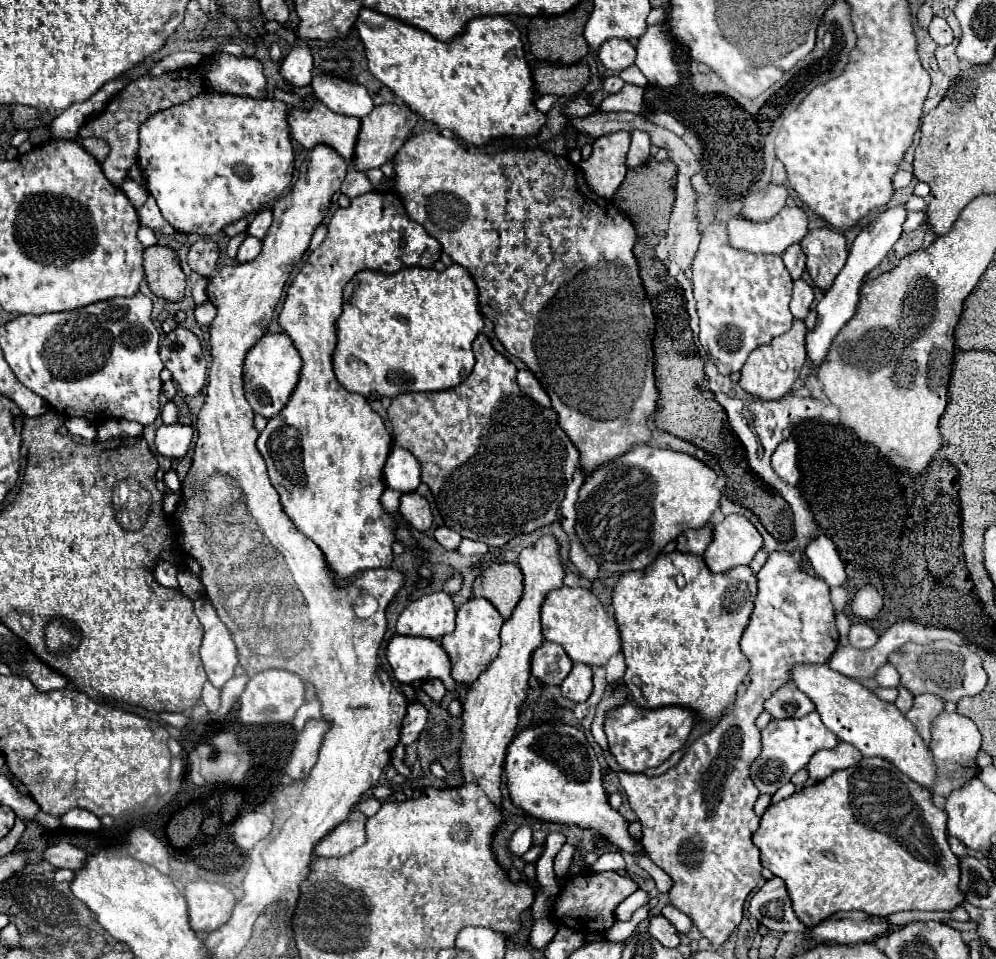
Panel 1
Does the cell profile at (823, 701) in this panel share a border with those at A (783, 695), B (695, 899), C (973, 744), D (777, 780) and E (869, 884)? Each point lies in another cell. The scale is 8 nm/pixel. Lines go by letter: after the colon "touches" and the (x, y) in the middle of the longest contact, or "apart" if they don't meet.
A: touches (804, 694)
B: touches (804, 662)
C: touches (933, 766)
D: touches (826, 726)
E: touches (899, 770)

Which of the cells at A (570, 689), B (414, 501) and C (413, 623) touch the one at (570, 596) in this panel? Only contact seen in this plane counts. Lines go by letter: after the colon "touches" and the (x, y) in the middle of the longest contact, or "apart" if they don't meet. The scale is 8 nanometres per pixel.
A: touches (584, 663)
B: apart
C: apart

